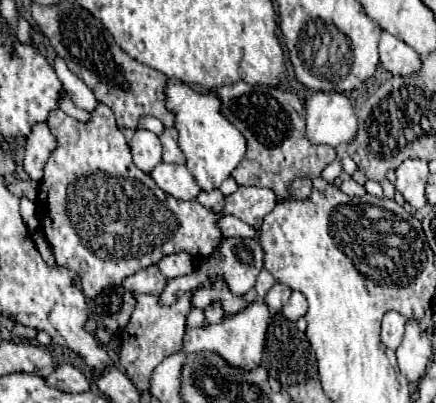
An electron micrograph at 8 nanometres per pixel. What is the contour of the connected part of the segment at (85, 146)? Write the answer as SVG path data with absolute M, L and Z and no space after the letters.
M98 103L90 123L80 123L68 117L60 109L52 111L52 115L54 115L52 121L48 117L46 125L50 127L52 135L58 139L58 147L54 149L54 153L50 155L44 167L44 177L40 181L40 191L36 199L38 215L40 215L44 235L56 257L56 263L62 267L70 267L80 275L82 291L90 299L94 299L102 289L122 283L128 275L134 275L136 271L148 265L156 265L166 255L186 251L194 259L210 257L224 239L218 227L218 221L224 215L234 215L238 219L244 219L244 223L258 229L262 219L278 203L276 193L268 187L238 187L236 193L224 199L224 209L218 213L202 207L198 201L174 199L172 195L164 193L148 173L140 171L132 163L130 147L122 131L116 127L114 113L106 105Z

